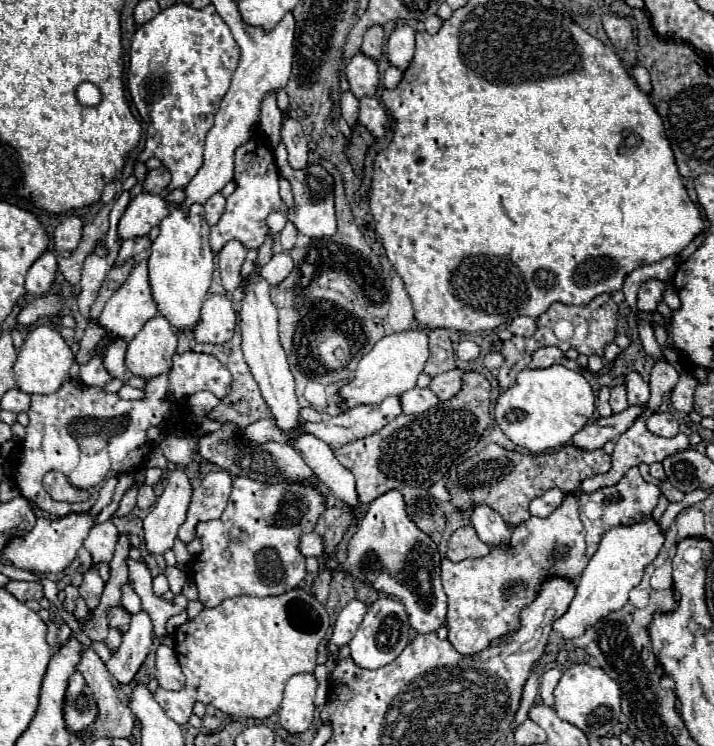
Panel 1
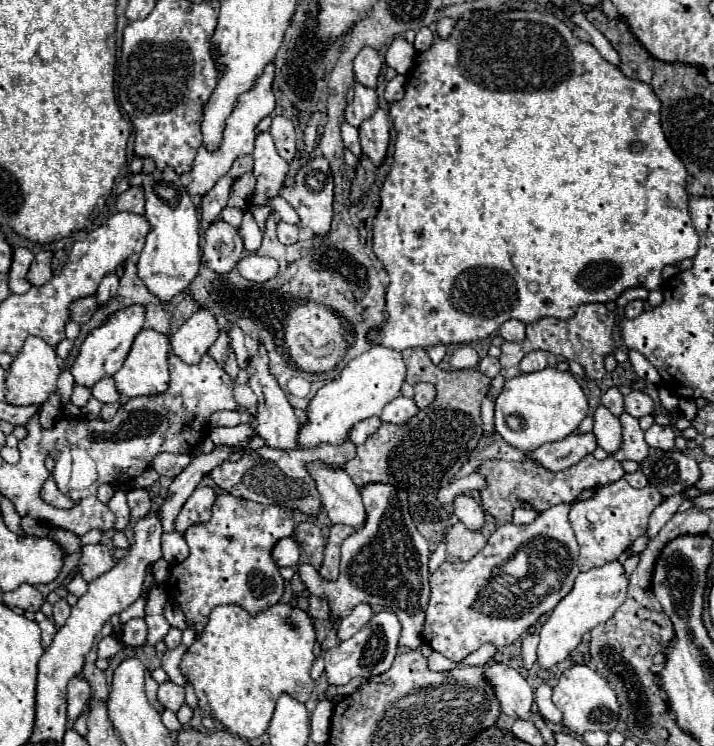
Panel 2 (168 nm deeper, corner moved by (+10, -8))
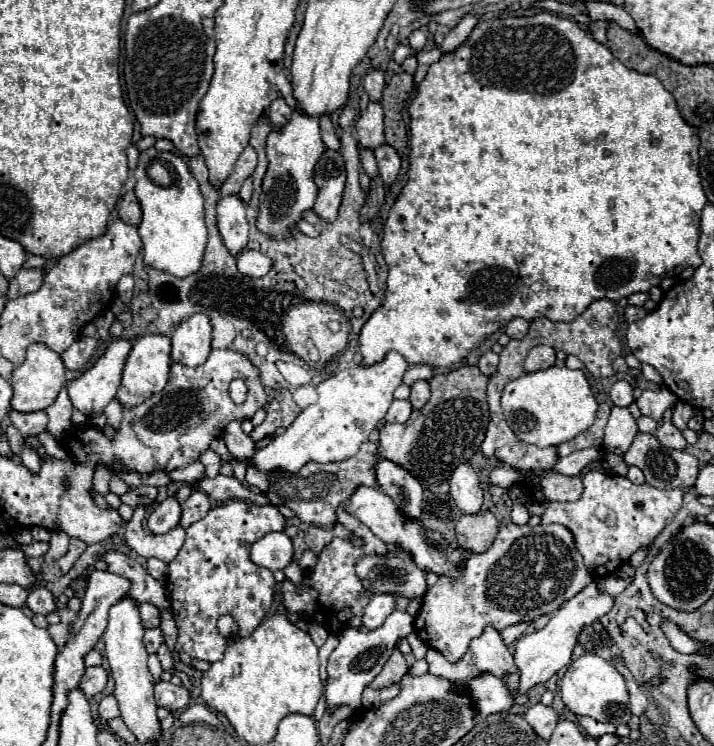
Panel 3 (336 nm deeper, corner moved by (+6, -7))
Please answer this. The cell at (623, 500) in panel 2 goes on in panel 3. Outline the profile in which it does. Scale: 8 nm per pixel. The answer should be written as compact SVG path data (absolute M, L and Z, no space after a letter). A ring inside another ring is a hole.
M600 470L586 472L582 484L584 492L576 502L550 502L542 514L542 524L558 522L566 526L574 536L576 550L582 554L586 568L596 578L616 574L636 550L650 546L684 502L682 488L658 490L646 482L636 486L624 476L608 476Z

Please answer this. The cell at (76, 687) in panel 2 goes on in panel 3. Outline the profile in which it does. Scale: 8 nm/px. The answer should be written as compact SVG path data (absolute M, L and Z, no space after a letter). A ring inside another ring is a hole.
M92 666L92 668L86 668L86 672L80 680L80 688L84 690L84 694L88 698L92 698L94 694L98 694L106 688L106 682L108 682L108 672L102 666Z

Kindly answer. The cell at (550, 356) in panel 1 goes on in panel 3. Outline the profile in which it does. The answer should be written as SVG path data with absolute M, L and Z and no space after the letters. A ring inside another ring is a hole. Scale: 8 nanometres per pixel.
M534 346L526 360L524 360L524 370L526 372L538 372L538 370L546 370L554 364L556 360L556 354L554 354L554 348L550 346Z

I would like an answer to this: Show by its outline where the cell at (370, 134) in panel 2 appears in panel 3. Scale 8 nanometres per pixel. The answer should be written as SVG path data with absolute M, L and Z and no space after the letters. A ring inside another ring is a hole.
M386 144L376 148L374 156L378 160L378 168L380 168L380 176L382 176L384 184L392 186L400 172L400 156L396 154L396 150L392 150L392 146L386 146Z

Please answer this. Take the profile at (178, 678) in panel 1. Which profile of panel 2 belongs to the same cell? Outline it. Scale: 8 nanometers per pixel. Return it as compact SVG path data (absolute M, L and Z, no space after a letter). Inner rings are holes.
M172 681L162 683L158 687L158 701L170 711L178 711L184 705L184 687L180 687Z

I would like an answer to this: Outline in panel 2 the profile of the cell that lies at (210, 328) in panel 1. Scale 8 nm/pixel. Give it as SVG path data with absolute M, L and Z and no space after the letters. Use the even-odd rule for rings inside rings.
M198 309L170 339L172 351L186 363L198 363L218 339L216 317L208 309Z

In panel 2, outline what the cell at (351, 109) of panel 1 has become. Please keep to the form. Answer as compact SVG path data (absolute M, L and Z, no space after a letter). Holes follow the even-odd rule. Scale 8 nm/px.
M342 119L340 131L342 131L342 141L344 141L344 147L346 147L346 149L350 149L356 157L360 157L362 149L360 149L360 139L358 139L358 131L356 131L356 127L352 127L346 119Z

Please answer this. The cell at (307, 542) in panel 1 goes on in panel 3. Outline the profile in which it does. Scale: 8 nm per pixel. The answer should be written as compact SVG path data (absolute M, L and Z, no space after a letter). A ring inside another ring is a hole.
M270 532L264 538L256 540L250 548L250 560L256 566L268 568L268 570L282 570L292 562L294 546L292 540L286 536L286 532Z

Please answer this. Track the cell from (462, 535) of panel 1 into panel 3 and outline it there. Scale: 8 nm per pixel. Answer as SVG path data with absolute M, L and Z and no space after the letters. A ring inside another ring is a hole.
M492 512L464 514L456 524L458 546L470 552L486 552L498 534L498 526L500 524Z

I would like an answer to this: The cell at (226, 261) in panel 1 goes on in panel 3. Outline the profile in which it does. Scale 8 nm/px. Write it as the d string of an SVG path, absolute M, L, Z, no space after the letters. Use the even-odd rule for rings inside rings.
M224 196L218 200L218 228L224 238L224 244L236 256L248 242L248 220L246 220L246 204L240 196Z

